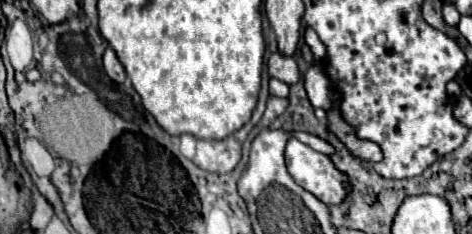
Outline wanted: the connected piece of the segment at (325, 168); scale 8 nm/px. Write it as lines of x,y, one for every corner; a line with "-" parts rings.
297,137
287,141
285,159
291,177
319,201
327,205
341,205
343,197
351,193
347,177
335,169
335,163
327,155
317,153
309,145
301,143

